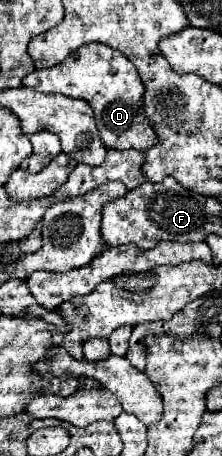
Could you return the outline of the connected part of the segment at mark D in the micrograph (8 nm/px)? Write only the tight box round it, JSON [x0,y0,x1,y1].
[23,43,157,151]

